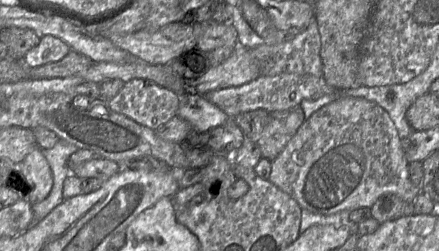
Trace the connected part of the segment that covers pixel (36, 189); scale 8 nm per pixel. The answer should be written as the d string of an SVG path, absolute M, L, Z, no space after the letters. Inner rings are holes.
M34 147L19 165L24 183L28 190L24 189L23 199L32 205L40 203L49 194L52 185L52 171L45 157L44 151Z

